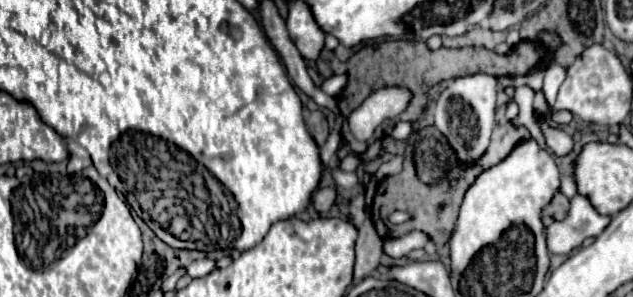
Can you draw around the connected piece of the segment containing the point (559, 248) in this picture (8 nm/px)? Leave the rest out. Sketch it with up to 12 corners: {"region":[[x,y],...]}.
{"region":[[575,195],[563,221],[545,227],[549,253],[567,255],[611,217]]}

